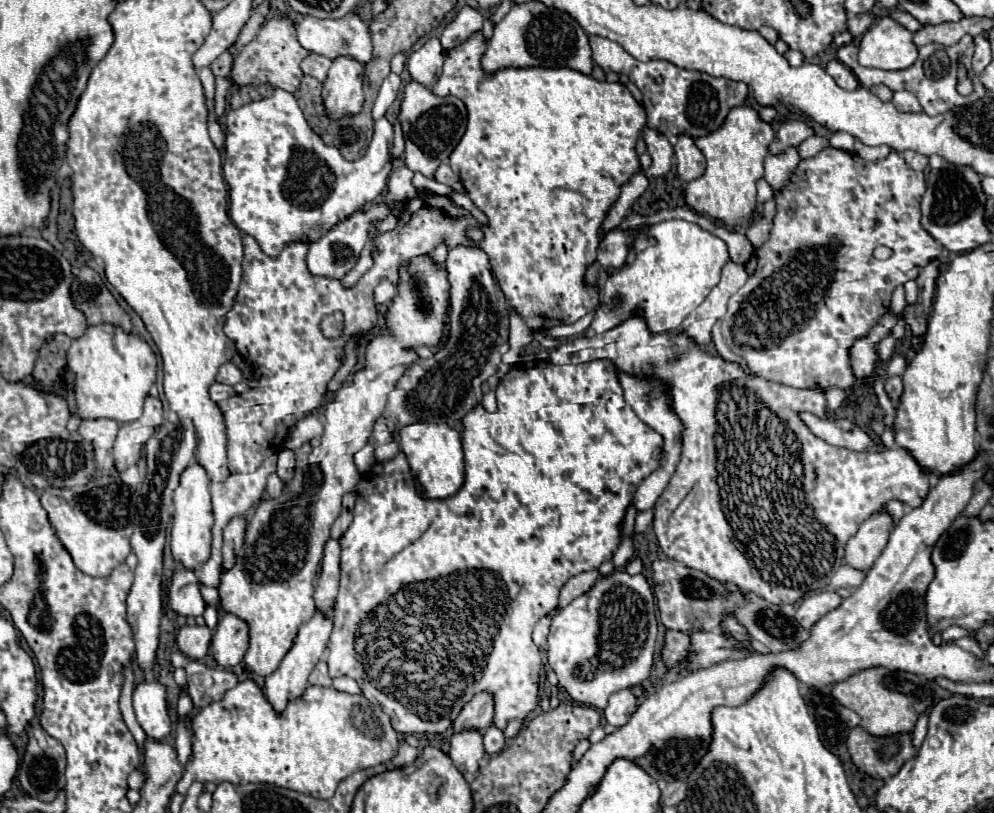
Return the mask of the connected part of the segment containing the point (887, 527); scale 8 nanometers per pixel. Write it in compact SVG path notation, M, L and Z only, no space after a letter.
M886 510L872 514L848 540L844 556L846 562L852 568L868 570L888 544L890 530L892 530L892 516Z

